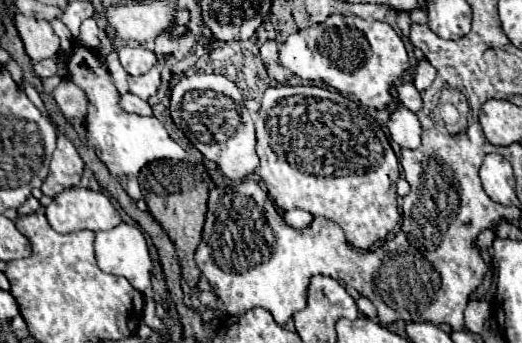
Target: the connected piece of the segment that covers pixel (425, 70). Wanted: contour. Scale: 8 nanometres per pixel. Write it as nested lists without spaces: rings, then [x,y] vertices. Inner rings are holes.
[[[420,60],[414,68],[414,86],[418,90],[426,90],[436,78],[436,68],[428,60]]]

